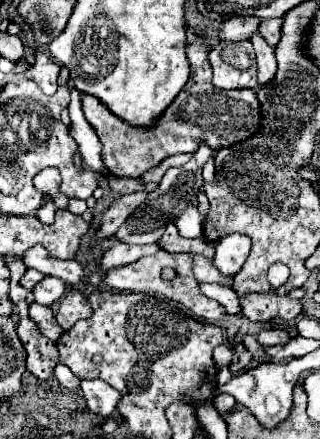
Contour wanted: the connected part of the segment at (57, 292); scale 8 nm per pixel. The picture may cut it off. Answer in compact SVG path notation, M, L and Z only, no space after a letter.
M45 275L43 281L39 281L33 289L35 303L41 305L53 305L57 299L61 299L65 293L65 283L61 279L55 279L53 275Z

